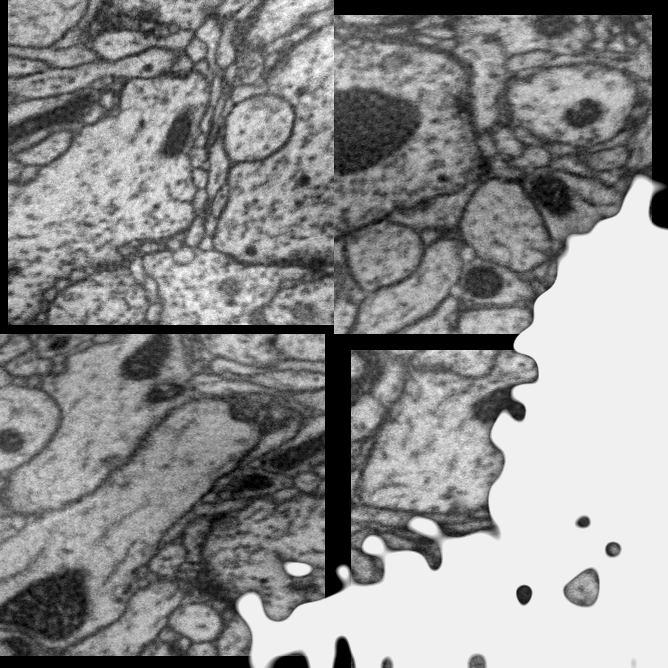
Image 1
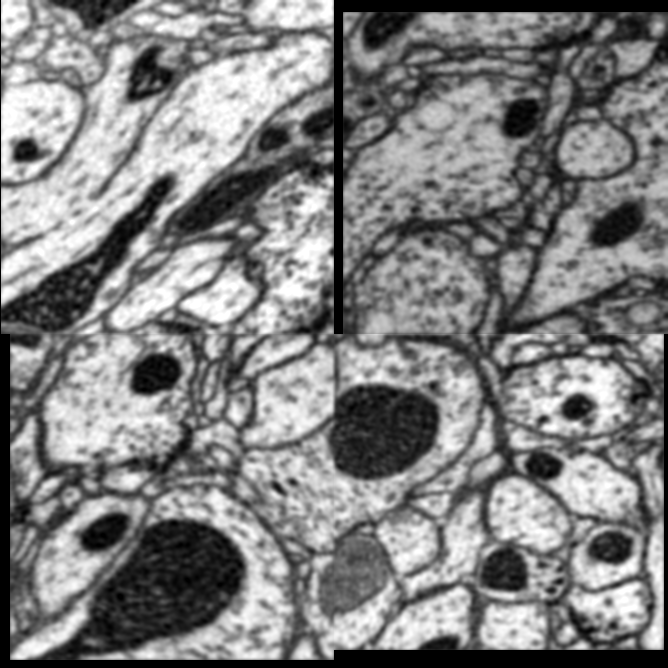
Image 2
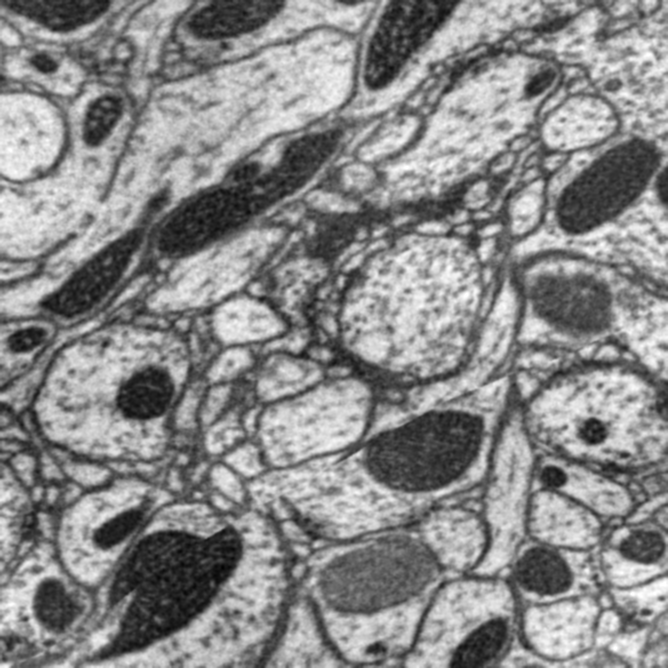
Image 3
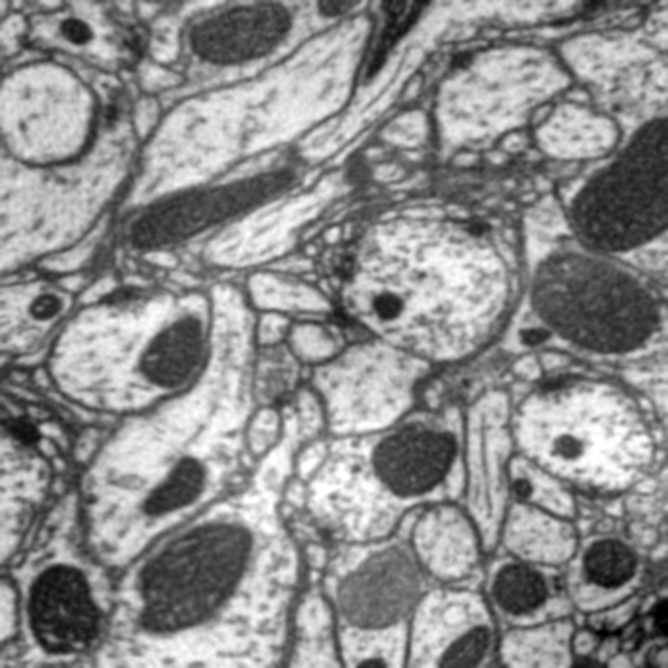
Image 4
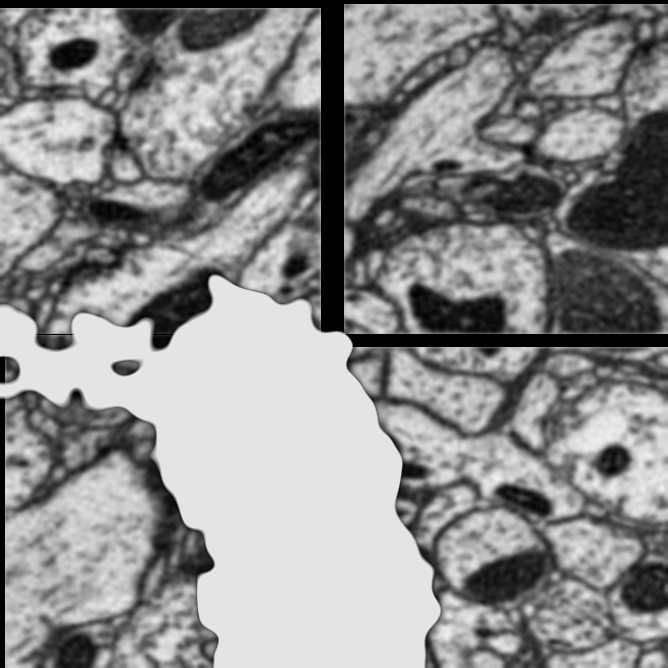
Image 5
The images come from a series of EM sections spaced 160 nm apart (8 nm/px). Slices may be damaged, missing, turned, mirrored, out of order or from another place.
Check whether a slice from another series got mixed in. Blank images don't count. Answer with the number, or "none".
none

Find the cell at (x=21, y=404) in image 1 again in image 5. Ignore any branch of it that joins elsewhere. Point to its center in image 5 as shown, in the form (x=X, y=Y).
(x=59, y=141)

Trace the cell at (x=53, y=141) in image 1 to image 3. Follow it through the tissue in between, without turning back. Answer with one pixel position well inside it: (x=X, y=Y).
(x=401, y=131)

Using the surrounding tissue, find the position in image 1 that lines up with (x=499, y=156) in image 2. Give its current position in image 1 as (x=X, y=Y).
(x=177, y=157)

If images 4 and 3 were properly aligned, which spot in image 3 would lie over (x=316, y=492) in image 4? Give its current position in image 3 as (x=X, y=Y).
(x=305, y=490)

